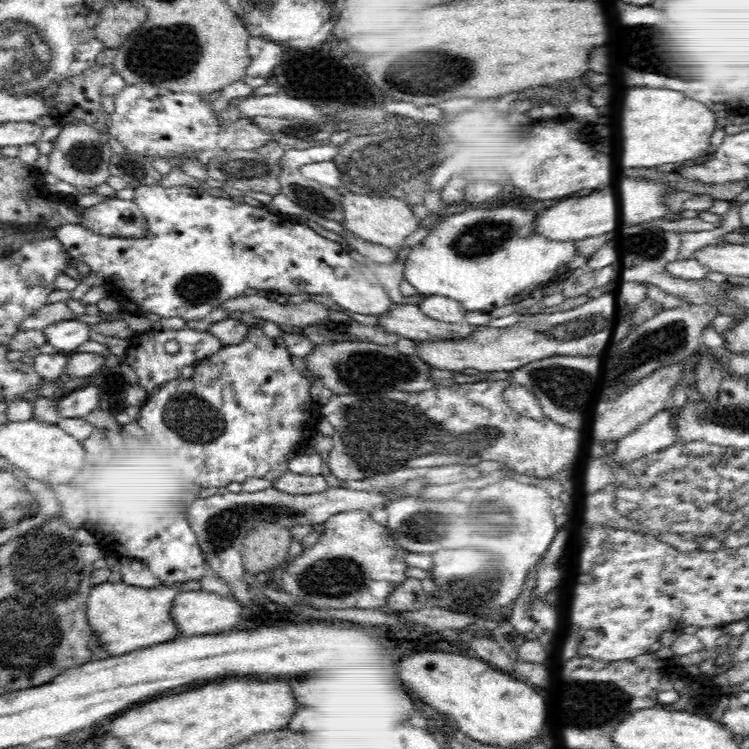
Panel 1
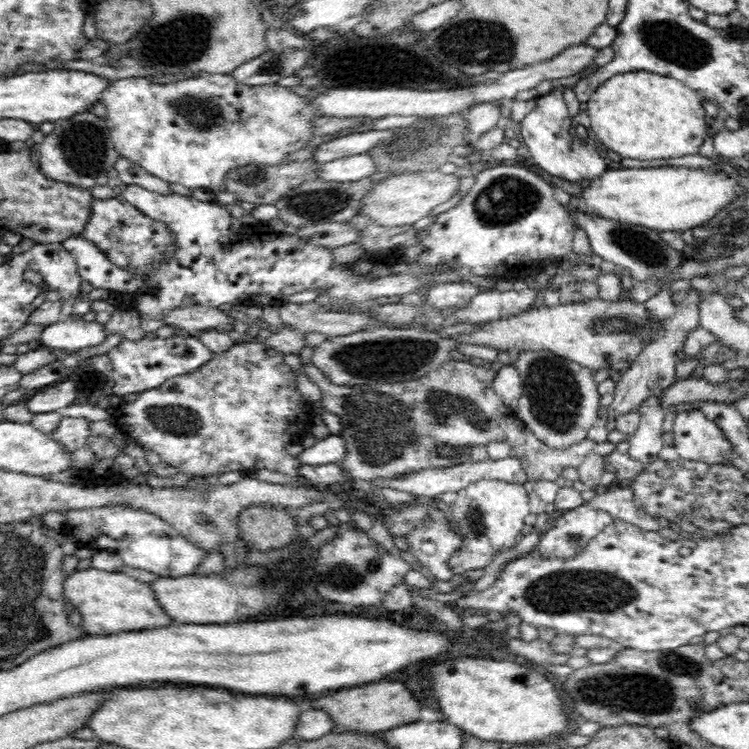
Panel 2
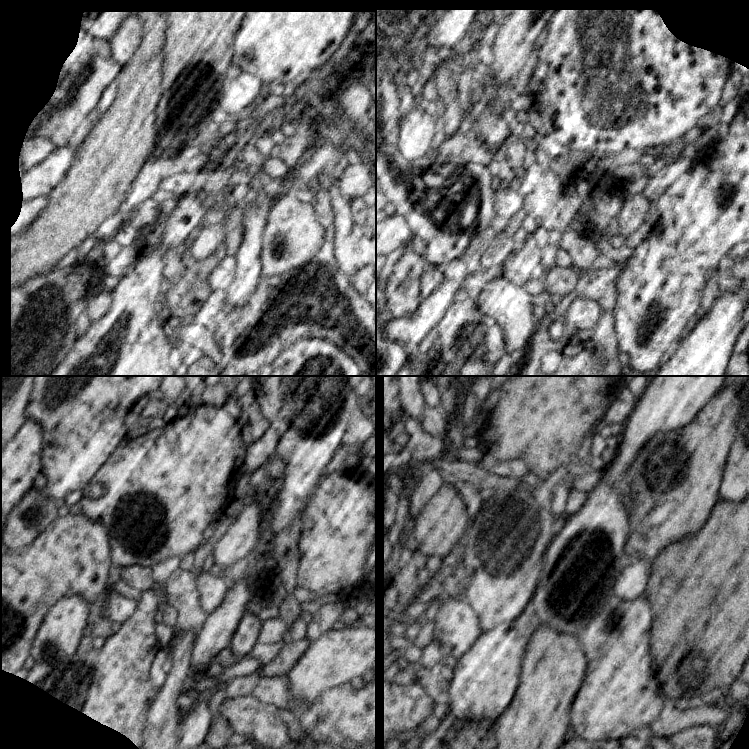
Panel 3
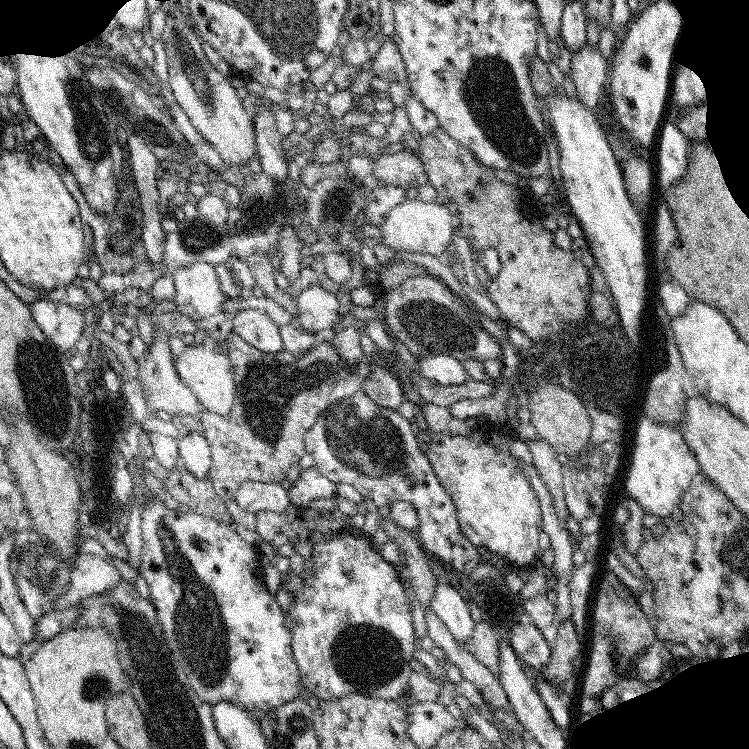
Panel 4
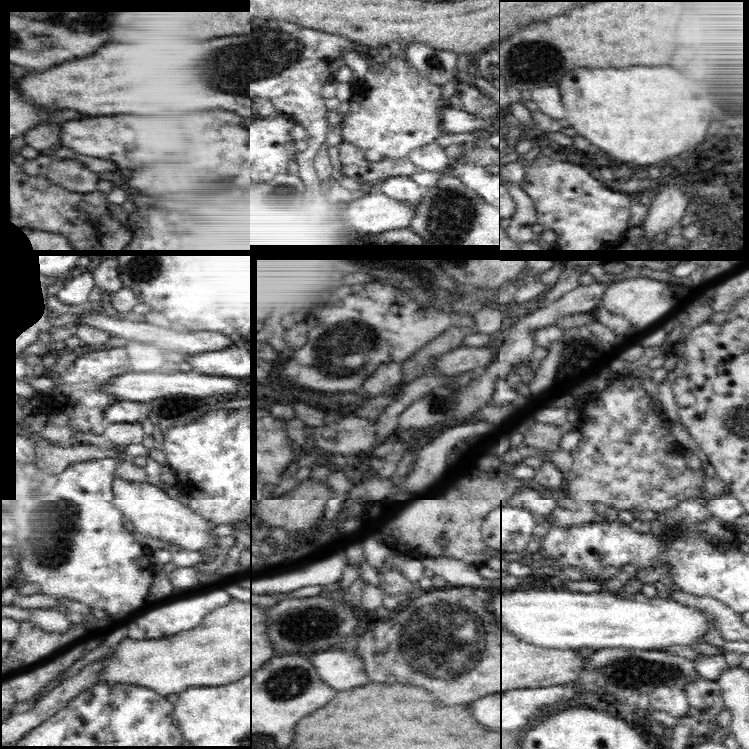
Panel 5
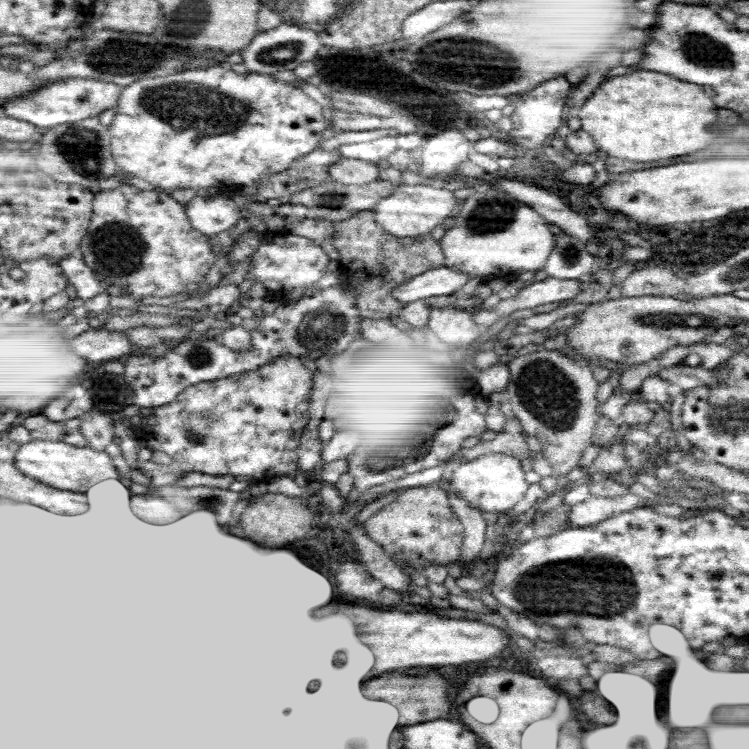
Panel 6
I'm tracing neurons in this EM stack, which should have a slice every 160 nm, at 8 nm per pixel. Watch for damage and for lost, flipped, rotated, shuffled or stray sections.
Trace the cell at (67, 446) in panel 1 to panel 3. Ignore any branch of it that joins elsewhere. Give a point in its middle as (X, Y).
(336, 658)

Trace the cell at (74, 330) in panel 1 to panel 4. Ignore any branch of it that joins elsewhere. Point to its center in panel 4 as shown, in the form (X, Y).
(451, 607)

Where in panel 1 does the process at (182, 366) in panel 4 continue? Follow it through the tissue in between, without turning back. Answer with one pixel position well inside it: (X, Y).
(378, 222)

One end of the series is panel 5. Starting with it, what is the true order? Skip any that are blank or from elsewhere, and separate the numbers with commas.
5, 3, 4, 6, 2, 1

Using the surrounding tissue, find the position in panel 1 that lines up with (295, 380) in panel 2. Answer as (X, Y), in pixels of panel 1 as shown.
(307, 379)

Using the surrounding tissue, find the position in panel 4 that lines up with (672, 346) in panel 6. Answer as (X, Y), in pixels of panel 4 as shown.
(241, 110)

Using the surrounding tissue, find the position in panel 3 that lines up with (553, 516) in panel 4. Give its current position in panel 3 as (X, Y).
(358, 585)

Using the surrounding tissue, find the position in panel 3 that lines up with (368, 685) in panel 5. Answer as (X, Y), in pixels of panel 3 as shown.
(661, 548)

